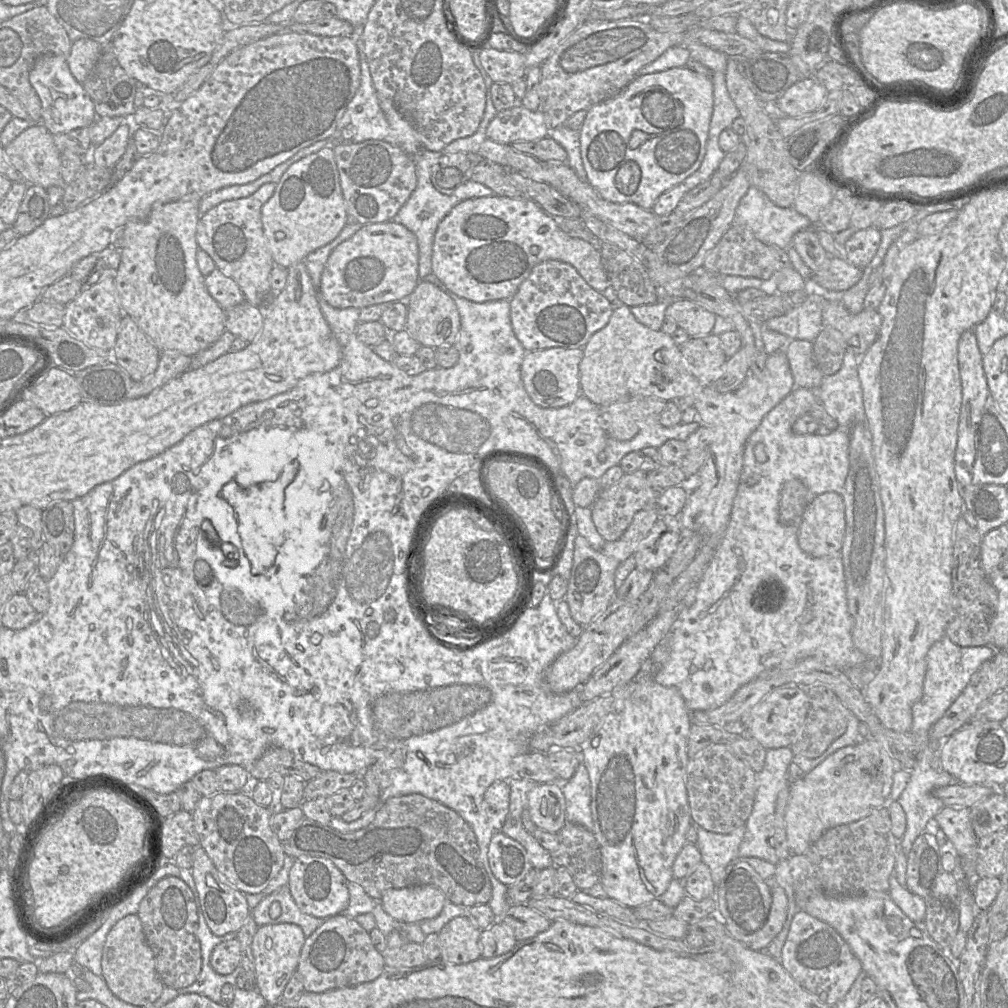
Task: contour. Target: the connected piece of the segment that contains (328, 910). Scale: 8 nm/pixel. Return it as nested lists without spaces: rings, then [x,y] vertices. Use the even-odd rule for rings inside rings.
[[[324,857],[296,858],[289,872],[288,887],[299,909],[314,917],[328,919],[344,913],[349,905],[348,880],[332,861]]]

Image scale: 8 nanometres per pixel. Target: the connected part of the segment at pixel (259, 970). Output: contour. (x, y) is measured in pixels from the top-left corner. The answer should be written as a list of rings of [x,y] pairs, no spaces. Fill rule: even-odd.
[[[278,923],[258,926],[252,941],[252,953],[256,969],[256,989],[267,1003],[278,1002],[291,976],[298,968],[300,954],[306,936],[300,926]]]

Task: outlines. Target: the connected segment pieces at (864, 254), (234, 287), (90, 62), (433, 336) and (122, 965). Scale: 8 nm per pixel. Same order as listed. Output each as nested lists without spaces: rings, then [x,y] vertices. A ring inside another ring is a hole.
[[[869,227],[855,232],[844,244],[848,262],[865,268],[875,256],[881,242],[881,230]]]
[[[217,268],[205,277],[204,282],[208,293],[223,310],[235,307],[245,301],[236,282]]]
[[[82,38],[72,43],[67,58],[69,69],[74,78],[83,83],[96,64],[101,46],[94,40]]]
[[[421,279],[406,299],[406,330],[420,345],[438,348],[455,345],[460,330],[460,314],[453,299],[436,285]]]
[[[137,914],[126,915],[110,929],[102,950],[101,967],[102,978],[110,991],[120,1000],[134,1006],[152,1004],[165,987],[156,973],[153,952],[146,942]]]

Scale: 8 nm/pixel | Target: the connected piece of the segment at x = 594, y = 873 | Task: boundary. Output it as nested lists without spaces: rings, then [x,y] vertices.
[[[569,821],[556,834],[559,846],[549,852],[554,866],[567,868],[580,891],[600,882],[601,854],[594,834]]]

